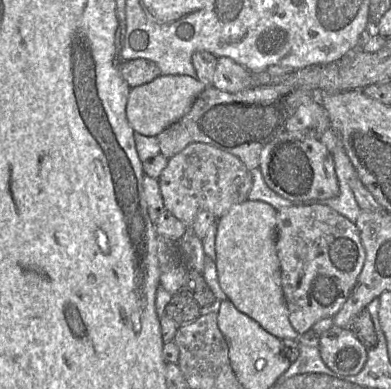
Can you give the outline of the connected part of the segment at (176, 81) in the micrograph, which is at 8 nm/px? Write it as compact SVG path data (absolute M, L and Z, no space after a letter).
M161 75L149 83L131 88L126 104L128 123L134 132L144 136L156 137L189 111L193 102L205 87L205 84L197 77Z

